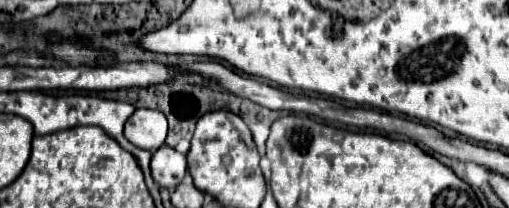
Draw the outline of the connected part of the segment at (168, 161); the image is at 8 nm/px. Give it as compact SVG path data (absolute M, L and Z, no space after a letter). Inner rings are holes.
M161 146L151 158L151 174L157 186L173 190L181 184L183 176L187 174L187 160L177 150Z

